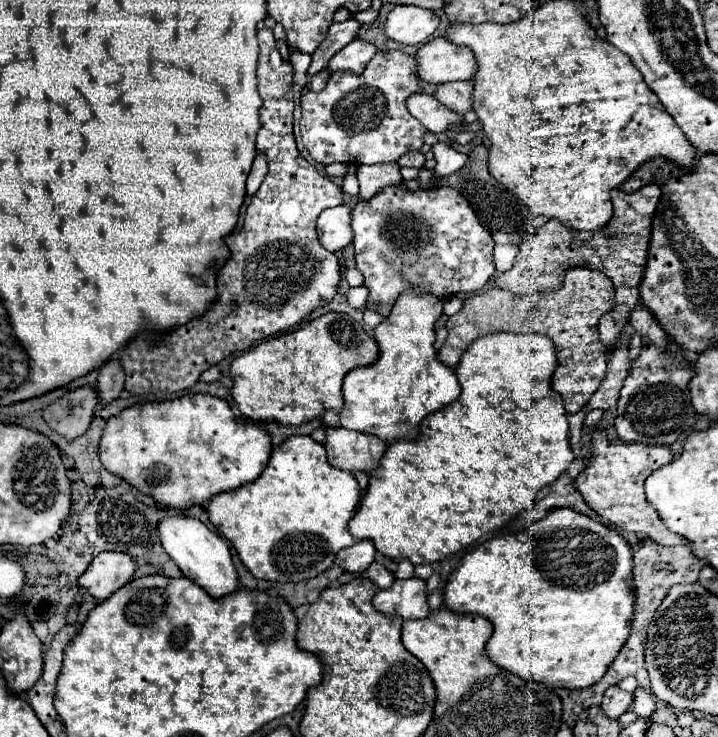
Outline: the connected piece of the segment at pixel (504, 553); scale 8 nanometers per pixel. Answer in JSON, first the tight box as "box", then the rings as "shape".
{"box":[443,509,635,689],"shape":[[[553,509],[549,511],[549,515],[537,523],[533,523],[527,531],[517,533],[517,535],[499,535],[491,541],[485,541],[483,545],[479,545],[473,553],[467,553],[459,567],[451,573],[445,589],[443,589],[443,603],[447,609],[451,609],[453,613],[473,613],[473,615],[481,615],[485,619],[489,619],[495,627],[493,635],[487,641],[487,655],[489,659],[509,671],[515,673],[527,681],[535,681],[535,683],[545,683],[545,685],[555,685],[555,687],[571,687],[571,689],[583,689],[589,687],[593,683],[597,683],[607,667],[615,661],[617,653],[621,651],[623,643],[629,637],[631,631],[631,621],[633,621],[633,603],[635,603],[635,595],[631,591],[631,579],[633,579],[633,555],[631,555],[631,547],[629,543],[615,531],[609,529],[607,525],[589,519],[581,513],[575,513],[571,509]]]}

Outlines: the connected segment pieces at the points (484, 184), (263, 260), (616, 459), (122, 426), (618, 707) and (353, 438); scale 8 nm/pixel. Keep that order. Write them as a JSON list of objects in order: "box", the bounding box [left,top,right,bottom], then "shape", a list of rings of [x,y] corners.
[{"box":[430,145,533,233],"shape":[[[477,145],[475,151],[469,157],[471,157],[471,161],[459,173],[448,177],[437,177],[433,175],[430,188],[450,186],[459,189],[459,193],[469,201],[469,205],[473,207],[477,219],[481,221],[481,225],[489,233],[497,233],[497,231],[501,231],[501,233],[515,233],[515,231],[521,231],[521,229],[531,227],[529,225],[529,219],[533,215],[529,213],[529,209],[525,207],[525,203],[517,195],[513,195],[509,189],[505,189],[501,183],[497,183],[491,177],[489,169],[487,169],[487,157],[489,157],[487,147],[485,145]]]},{"box":[117,27,343,395],"shape":[[[271,27],[259,29],[257,37],[261,47],[257,79],[259,79],[259,95],[263,99],[263,109],[261,109],[263,125],[257,133],[257,151],[263,151],[269,157],[269,173],[261,183],[259,191],[253,195],[251,205],[247,207],[241,233],[231,233],[225,239],[227,247],[231,249],[231,259],[217,273],[219,297],[211,305],[211,309],[203,317],[193,319],[187,325],[181,325],[171,333],[163,335],[159,341],[137,337],[133,343],[127,345],[127,349],[117,353],[119,363],[125,371],[125,389],[131,395],[157,393],[157,391],[177,393],[189,389],[199,381],[201,373],[207,371],[209,367],[221,363],[223,359],[233,357],[235,353],[249,351],[251,345],[261,339],[269,339],[279,333],[289,333],[297,329],[301,321],[311,315],[311,311],[327,305],[337,295],[337,287],[341,279],[339,257],[327,251],[319,243],[315,221],[321,215],[321,211],[343,203],[343,191],[329,177],[323,177],[311,163],[307,163],[299,155],[293,135],[294,101],[291,91],[293,65],[279,55]]]},{"box":[575,427,687,545],"shape":[[[595,427],[593,437],[593,455],[587,467],[575,477],[575,489],[581,493],[585,503],[601,515],[607,523],[633,533],[643,533],[657,541],[659,545],[683,545],[687,543],[683,537],[671,533],[657,511],[649,505],[645,497],[645,479],[657,471],[659,467],[673,461],[673,453],[669,447],[643,445],[643,443],[611,443],[601,427]]]},{"box":[99,395,271,509],"shape":[[[185,395],[177,401],[127,407],[107,421],[99,445],[101,463],[109,473],[125,479],[129,485],[137,487],[145,495],[151,495],[157,503],[169,509],[189,509],[193,505],[203,507],[213,495],[253,483],[267,467],[269,455],[271,437],[259,425],[239,421],[227,401],[211,395]]]},{"box":[601,685,633,719],"shape":[[[615,685],[615,687],[609,687],[605,691],[601,709],[609,719],[617,719],[619,715],[623,715],[631,707],[631,703],[633,703],[633,695]]]},{"box":[325,427,387,473],"shape":[[[345,427],[325,429],[327,433],[327,461],[335,469],[343,469],[349,473],[371,473],[377,469],[379,459],[383,457],[387,445],[377,439],[357,431],[349,431]]]}]

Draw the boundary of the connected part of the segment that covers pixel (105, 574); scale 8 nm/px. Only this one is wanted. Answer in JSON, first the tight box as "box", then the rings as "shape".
{"box":[79,553,135,601],"shape":[[[99,553],[79,577],[79,587],[103,601],[127,585],[135,573],[135,561],[127,553]]]}

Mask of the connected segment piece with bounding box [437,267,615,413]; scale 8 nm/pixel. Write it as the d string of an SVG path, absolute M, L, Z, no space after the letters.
M569 269L563 287L553 293L513 295L503 289L489 289L463 301L461 311L447 319L449 337L439 349L437 357L443 365L455 367L463 351L479 337L507 331L507 333L541 333L553 339L559 367L553 373L553 389L563 397L567 413L577 413L591 399L605 377L609 353L599 341L599 319L615 307L615 287L611 279L595 269Z

